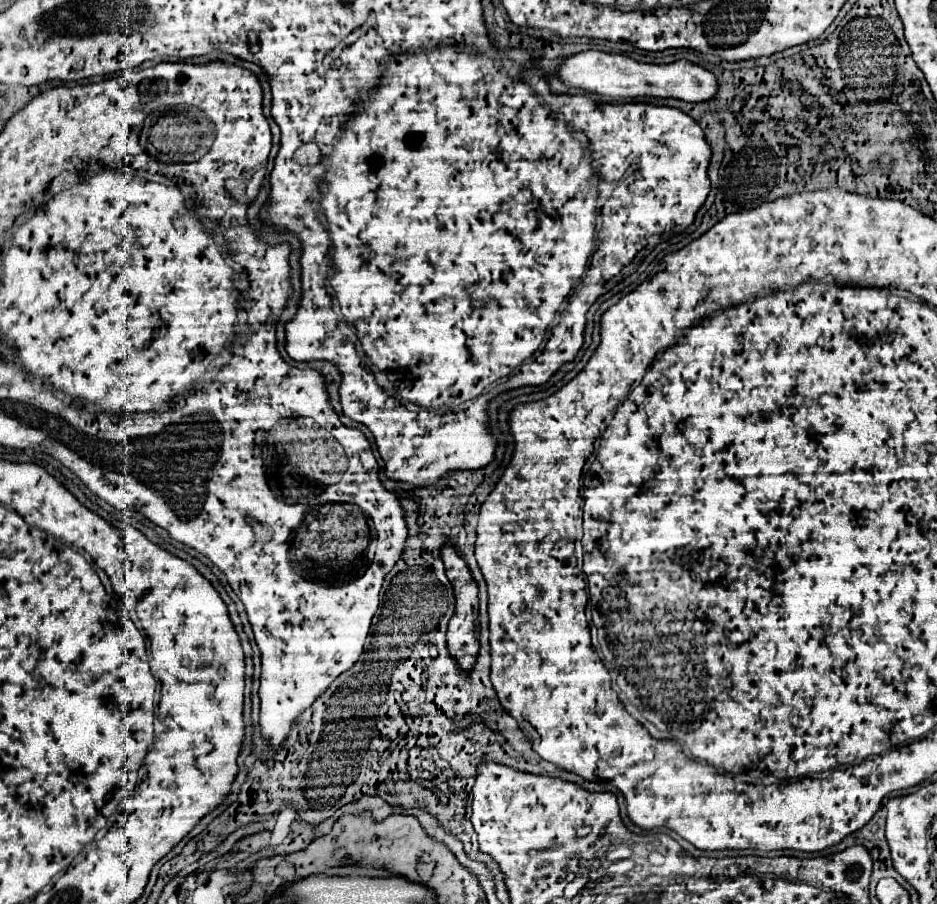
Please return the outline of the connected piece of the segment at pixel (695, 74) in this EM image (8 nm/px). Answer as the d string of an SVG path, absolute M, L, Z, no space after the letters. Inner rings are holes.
M596 50L578 52L568 58L562 58L556 76L566 86L580 88L598 96L608 96L614 100L656 96L656 98L680 98L686 102L702 102L710 100L718 88L718 80L714 74L710 74L702 66L690 64L688 60L678 60L672 64L642 64L622 54L606 54Z

